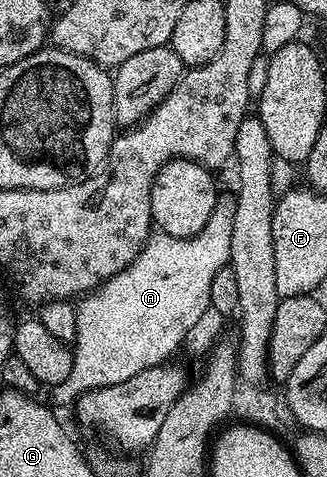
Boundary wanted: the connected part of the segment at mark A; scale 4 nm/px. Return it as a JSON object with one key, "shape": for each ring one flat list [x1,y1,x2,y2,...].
{"shape":[[223,195,208,218,208,226,200,234,189,238,172,238,168,234,155,231,140,254,126,269,112,278,108,278,92,292,86,293,76,304,76,338,72,345,74,365,72,374,64,382,53,385,53,403,73,405,78,397,91,388,111,388,128,378,136,378,144,370,165,364,174,351,186,343,188,330,200,319,200,314,210,307,212,278,216,270,227,267,230,263,232,246,232,218,236,215,233,195]]}

